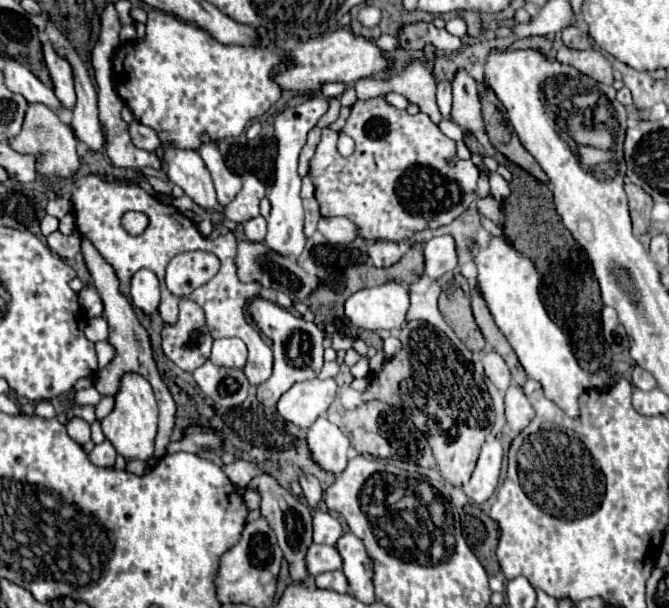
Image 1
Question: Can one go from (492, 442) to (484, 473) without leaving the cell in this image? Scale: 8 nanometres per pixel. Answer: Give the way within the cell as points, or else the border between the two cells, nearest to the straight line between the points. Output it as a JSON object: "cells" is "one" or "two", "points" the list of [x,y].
{"cells":"one","points":[[492,467]]}

